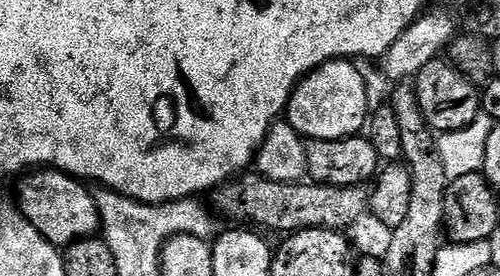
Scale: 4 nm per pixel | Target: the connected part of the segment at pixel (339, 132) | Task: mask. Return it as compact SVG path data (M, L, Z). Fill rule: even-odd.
M331 60L318 66L292 91L286 119L299 136L308 140L341 140L358 136L369 123L368 84L352 60Z

